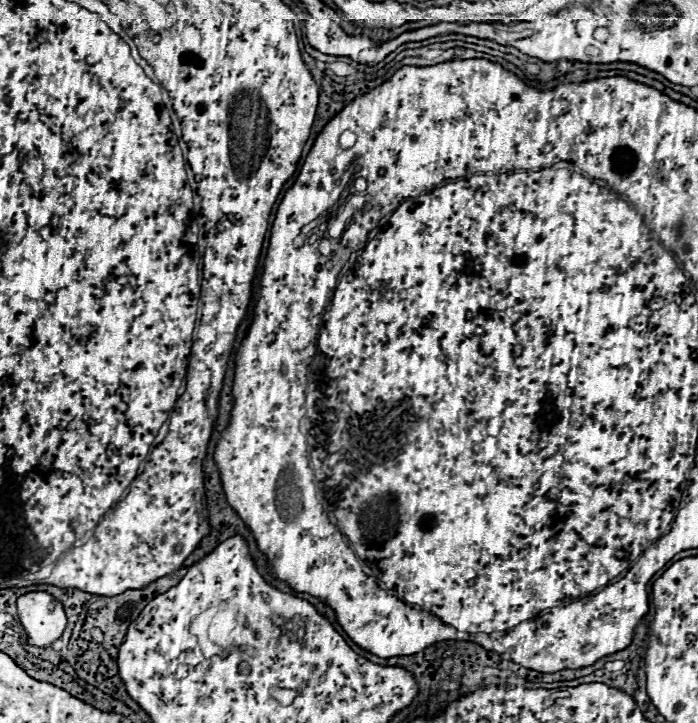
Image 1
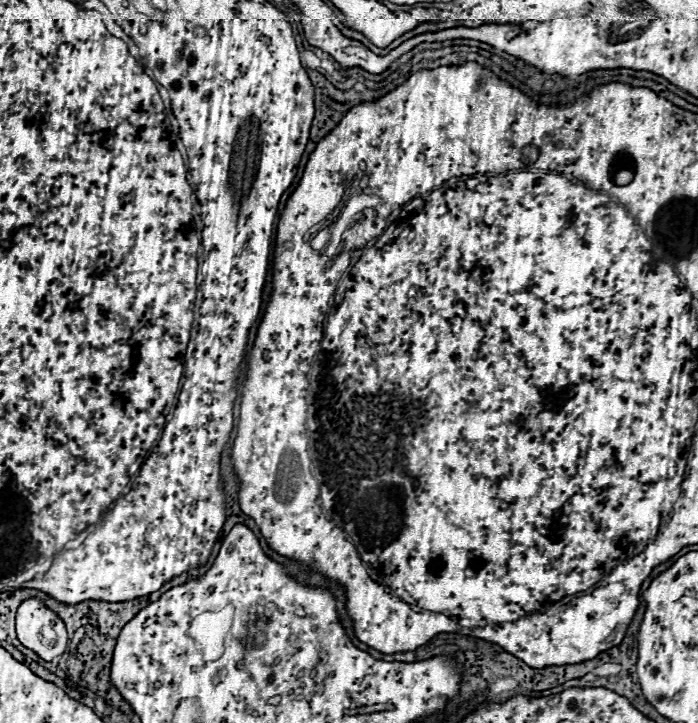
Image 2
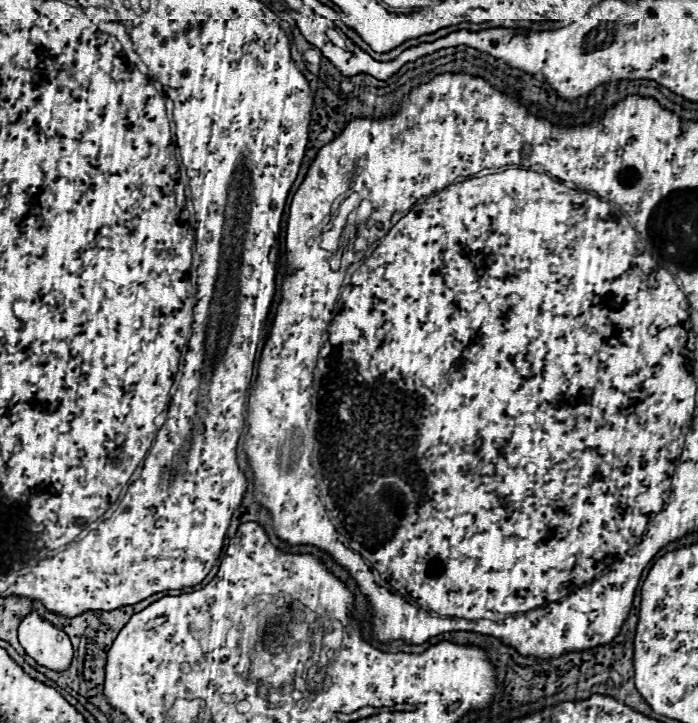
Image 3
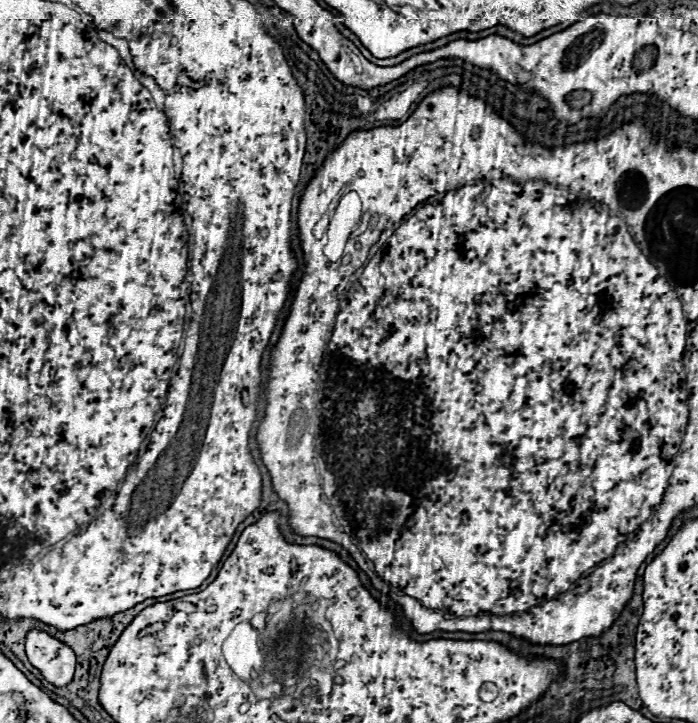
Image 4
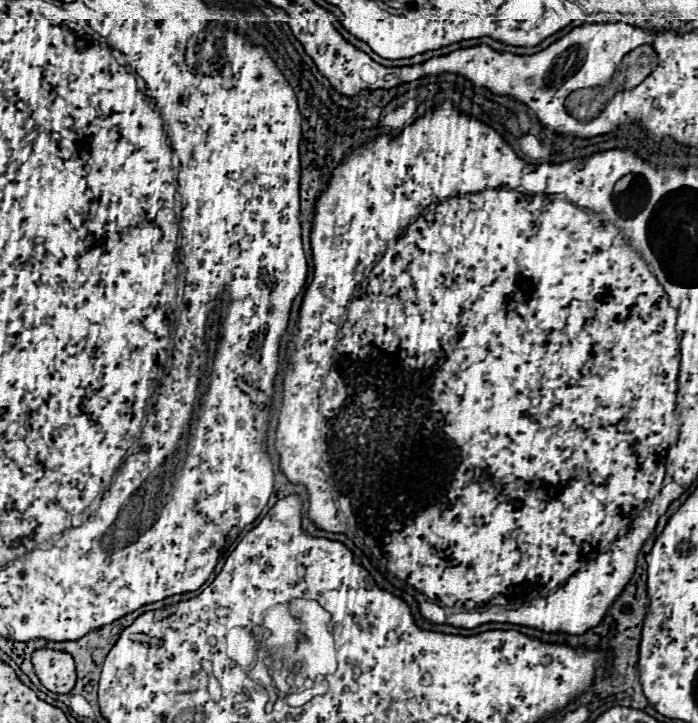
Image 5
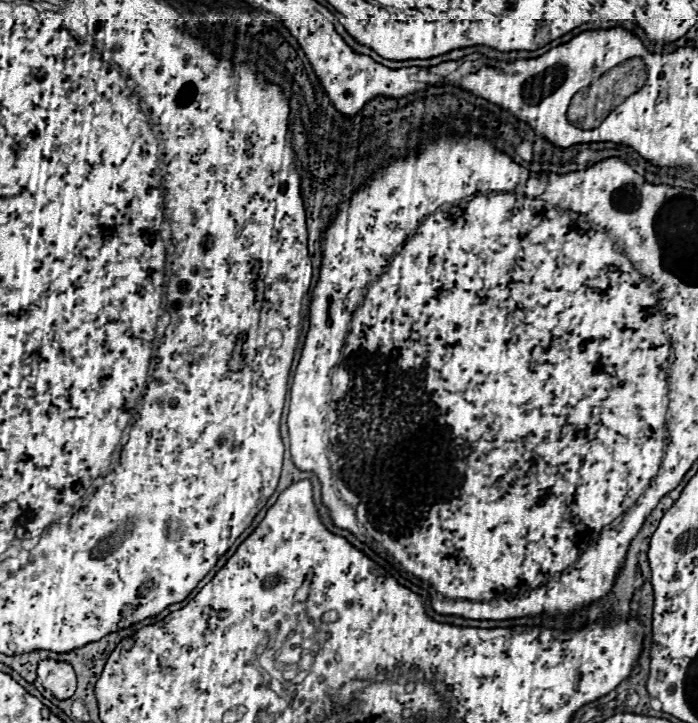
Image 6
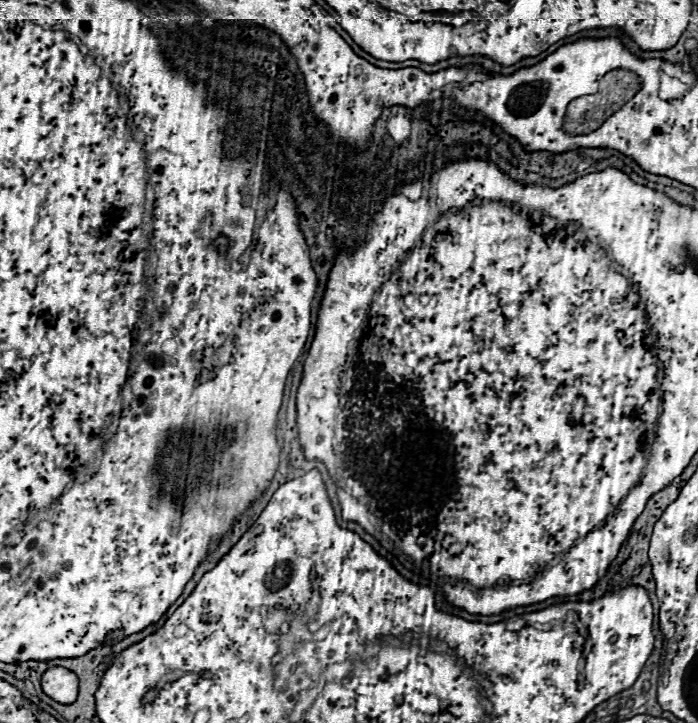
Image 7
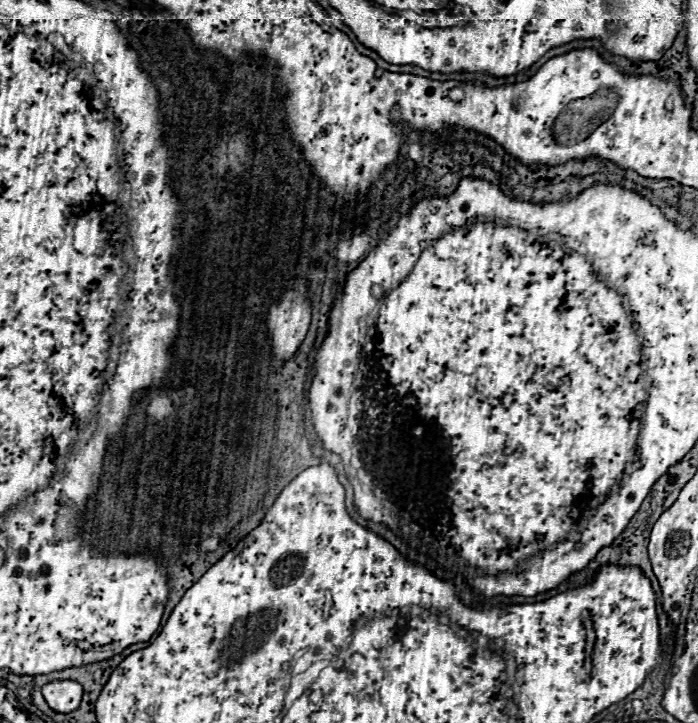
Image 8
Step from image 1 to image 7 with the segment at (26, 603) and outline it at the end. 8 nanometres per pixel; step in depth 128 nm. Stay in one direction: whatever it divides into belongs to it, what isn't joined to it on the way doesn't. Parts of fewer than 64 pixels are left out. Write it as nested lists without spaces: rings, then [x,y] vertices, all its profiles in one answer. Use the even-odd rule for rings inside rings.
[[[50,668],[42,676],[42,690],[60,704],[72,704],[78,696],[78,678],[66,668]]]

